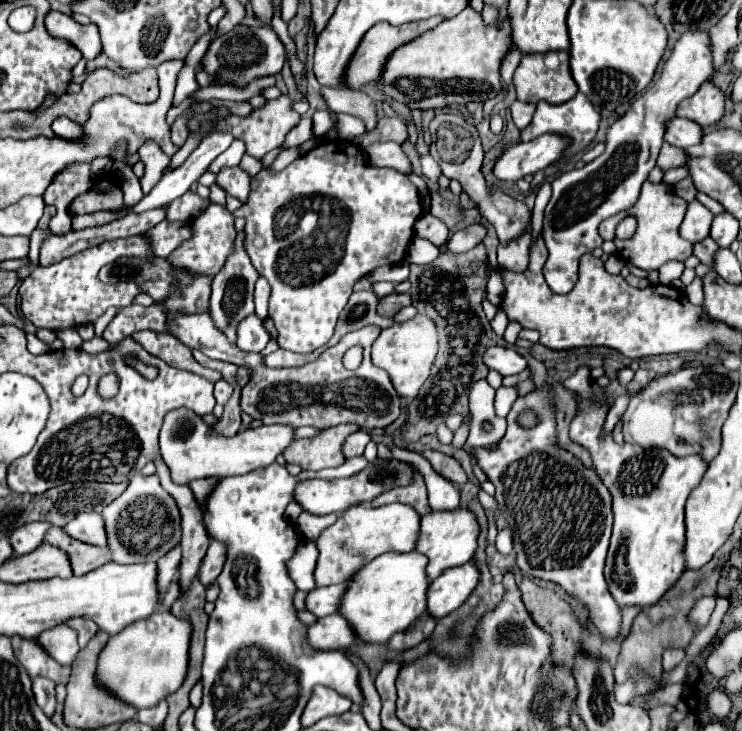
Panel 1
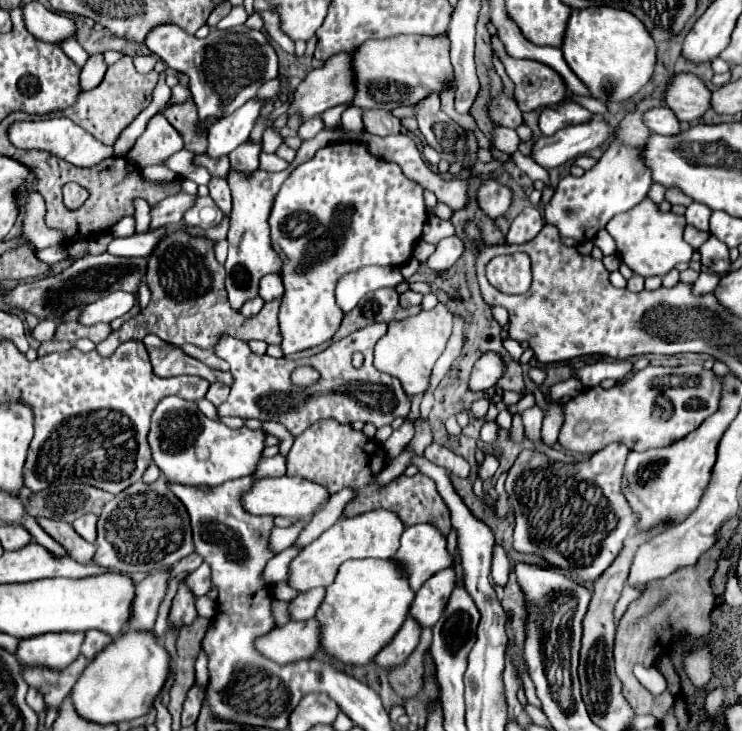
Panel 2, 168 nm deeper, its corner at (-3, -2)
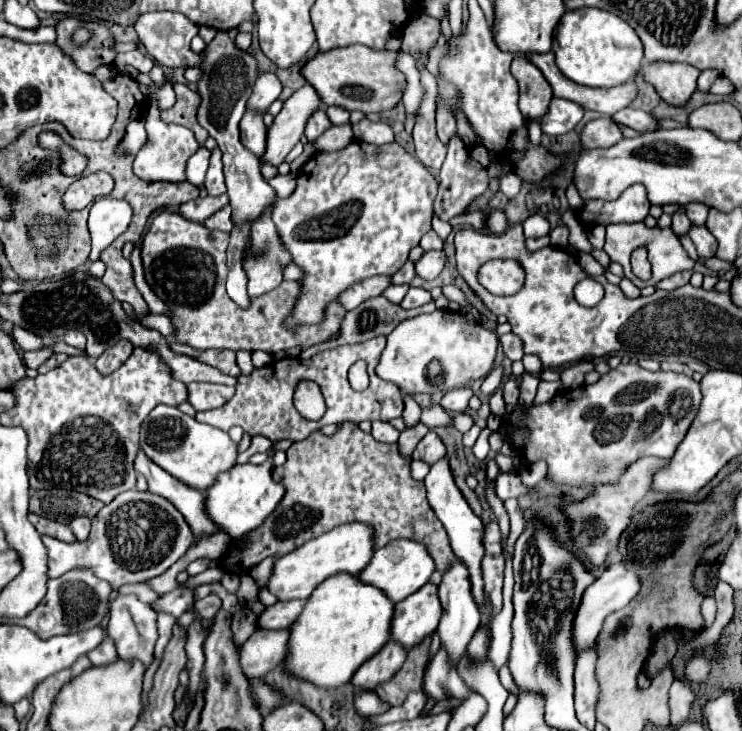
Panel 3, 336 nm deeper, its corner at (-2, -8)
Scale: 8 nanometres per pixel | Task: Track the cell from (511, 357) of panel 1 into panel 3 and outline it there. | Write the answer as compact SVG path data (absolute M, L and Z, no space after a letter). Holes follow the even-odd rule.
M467 386L461 388L453 388L449 390L443 400L441 400L441 408L445 410L455 410L455 412L465 412L469 408L469 400L473 396L473 390Z

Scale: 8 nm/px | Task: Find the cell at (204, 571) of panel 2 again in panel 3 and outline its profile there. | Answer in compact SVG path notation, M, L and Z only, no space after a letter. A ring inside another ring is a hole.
M179 586L169 594L163 594L157 602L153 602L153 608L159 612L169 612L175 618L179 618L187 608L195 604L195 588Z

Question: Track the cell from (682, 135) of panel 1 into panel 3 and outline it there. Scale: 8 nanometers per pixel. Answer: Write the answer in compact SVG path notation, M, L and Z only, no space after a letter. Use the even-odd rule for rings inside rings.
M623 108L623 110L619 110L619 112L613 116L613 120L617 120L617 122L621 122L621 124L625 124L625 126L629 126L629 128L641 132L641 134L659 130L659 120L657 120L655 116L643 112L643 110Z

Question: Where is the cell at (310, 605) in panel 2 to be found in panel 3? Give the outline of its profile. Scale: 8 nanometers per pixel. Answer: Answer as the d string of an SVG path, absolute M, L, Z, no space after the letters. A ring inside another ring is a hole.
M291 600L291 602L277 602L265 608L265 612L259 616L259 628L271 628L271 630L291 628L293 622L303 612L305 604L307 600Z

